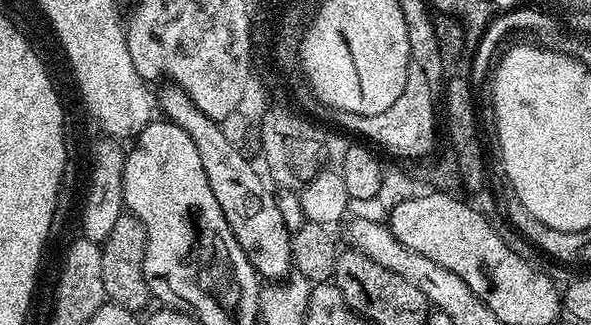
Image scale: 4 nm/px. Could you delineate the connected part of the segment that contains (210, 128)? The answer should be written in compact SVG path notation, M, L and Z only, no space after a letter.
M165 84L162 86L165 87L161 90L161 98L159 94L160 113L162 110L165 113L162 115L168 121L174 122L179 128L183 128L183 132L187 132L187 136L191 136L191 140L195 140L195 148L199 148L199 156L203 160L203 168L207 172L207 180L211 184L211 190L215 192L215 200L219 200L219 208L223 208L223 216L227 220L227 224L231 228L239 248L243 248L249 263L252 264L254 270L257 271L262 279L271 278L267 280L273 280L279 278L275 276L279 276L286 271L288 273L293 264L291 244L289 243L291 227L283 220L283 212L279 210L275 194L272 194L265 187L265 182L257 175L256 168L248 162L250 159L240 149L237 151L233 147L232 140L221 131L222 127L218 122L214 118L208 118L197 107L195 100L191 100L191 96L185 89L176 84Z

